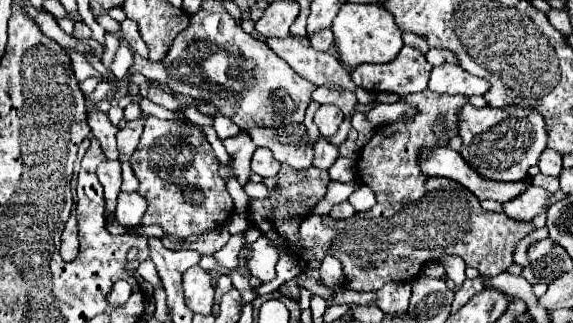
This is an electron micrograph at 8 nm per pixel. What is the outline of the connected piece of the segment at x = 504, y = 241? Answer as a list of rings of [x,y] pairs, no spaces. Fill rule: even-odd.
[[[423,91],[415,95],[405,95],[399,99],[401,103],[413,107],[415,115],[403,115],[397,121],[389,125],[381,125],[371,141],[361,149],[359,161],[357,161],[357,175],[359,179],[369,185],[377,195],[377,205],[369,211],[357,213],[351,219],[333,219],[329,215],[309,215],[299,227],[299,245],[303,249],[309,249],[305,255],[305,261],[323,259],[325,251],[331,251],[343,265],[345,273],[345,287],[353,291],[377,291],[385,283],[391,281],[411,281],[417,277],[427,261],[439,259],[443,255],[457,255],[463,257],[469,267],[475,267],[485,277],[499,275],[507,271],[513,265],[513,251],[515,245],[533,231],[533,223],[519,223],[509,219],[505,213],[491,213],[485,211],[479,205],[479,199],[469,193],[463,185],[457,185],[457,181],[449,181],[447,177],[425,177],[421,173],[421,151],[423,149],[439,149],[447,146],[451,137],[457,136],[457,121],[459,111],[463,105],[467,105],[467,97],[461,95],[443,95],[433,91]],[[445,117],[445,135],[435,137],[431,131],[431,125],[435,119]],[[437,231],[451,231],[451,239],[447,235],[437,235]]]

